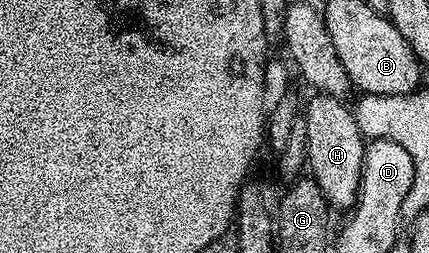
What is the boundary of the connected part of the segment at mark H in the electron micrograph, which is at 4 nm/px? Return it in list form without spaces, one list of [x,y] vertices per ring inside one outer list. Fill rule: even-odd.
[[[316,93],[309,99],[308,105],[302,109],[302,127],[306,131],[308,140],[308,155],[306,169],[313,181],[318,183],[324,198],[328,200],[329,206],[345,211],[351,210],[356,204],[359,195],[360,176],[363,174],[364,150],[366,138],[360,132],[356,122],[356,114],[351,108],[344,106],[345,102],[338,97],[332,97],[329,93]]]

